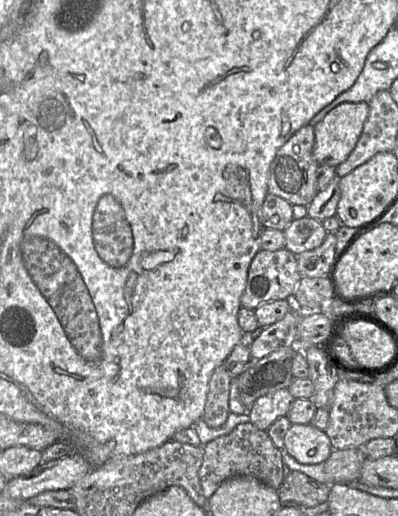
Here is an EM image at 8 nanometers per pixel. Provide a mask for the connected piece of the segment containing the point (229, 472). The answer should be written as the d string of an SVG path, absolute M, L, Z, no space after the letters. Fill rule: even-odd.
M250 421L237 425L229 434L218 437L204 446L202 465L199 469L200 485L209 500L221 483L234 476L251 476L278 490L282 485L283 460L267 431L258 429Z

